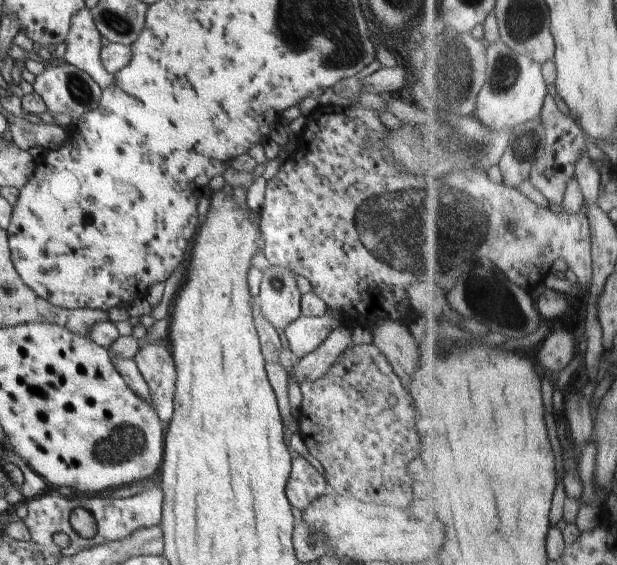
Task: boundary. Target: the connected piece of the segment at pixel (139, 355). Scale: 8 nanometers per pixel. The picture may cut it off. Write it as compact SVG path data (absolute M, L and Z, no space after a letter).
M150 343L140 348L133 359L148 385L155 411L168 424L174 412L176 392L176 368L171 353L164 344Z

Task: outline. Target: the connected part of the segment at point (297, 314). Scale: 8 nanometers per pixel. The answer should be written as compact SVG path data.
M279 264L263 270L256 294L264 318L276 328L285 331L292 322L302 318L301 296L296 285L295 272Z

